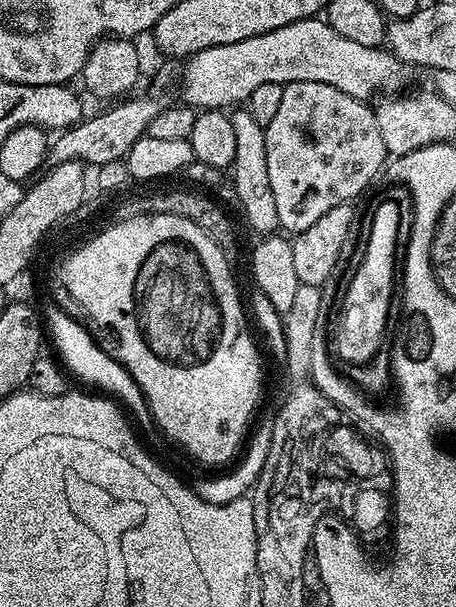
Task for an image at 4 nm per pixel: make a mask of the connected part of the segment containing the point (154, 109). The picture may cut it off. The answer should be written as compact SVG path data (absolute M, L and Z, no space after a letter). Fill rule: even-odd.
M159 74L154 79L153 85L153 89L147 90L146 93L123 105L115 105L106 113L97 113L94 117L86 116L70 129L58 132L52 138L48 160L53 165L68 161L80 161L89 167L99 167L103 163L111 163L128 157L134 143L148 134L151 122L174 104L175 93L174 90L172 93L168 89L169 77L167 74Z

